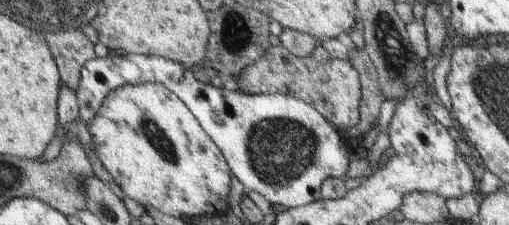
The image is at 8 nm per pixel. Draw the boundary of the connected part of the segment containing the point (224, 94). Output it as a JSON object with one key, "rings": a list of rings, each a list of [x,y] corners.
{"rings":[[[119,53],[114,58],[94,57],[83,63],[75,90],[78,116],[88,126],[88,122],[97,112],[99,105],[111,91],[123,85],[139,83],[161,83],[175,93],[175,96],[178,96],[179,100],[182,100],[186,107],[194,113],[198,123],[218,145],[237,182],[241,183],[246,191],[251,190],[251,192],[261,194],[272,205],[277,204],[277,206],[289,208],[289,206],[313,203],[320,198],[319,184],[323,180],[329,177],[341,179],[347,170],[348,146],[345,146],[341,138],[335,134],[335,127],[327,117],[312,105],[307,104],[305,100],[281,93],[251,95],[239,90],[219,89],[197,81],[182,64],[155,55]]]}

